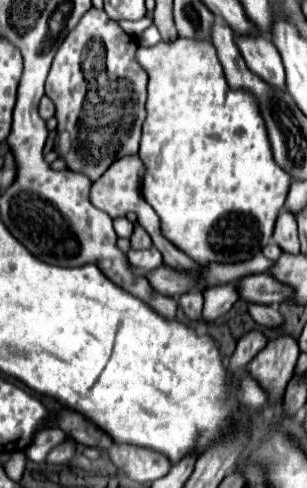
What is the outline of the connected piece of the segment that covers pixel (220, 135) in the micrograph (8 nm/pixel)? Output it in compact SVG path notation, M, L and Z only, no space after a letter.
M178 38L172 44L160 42L152 48L138 48L138 62L150 76L148 118L138 152L146 168L142 196L158 214L162 236L200 266L212 262L236 264L254 258L270 242L290 188L290 176L272 158L266 126L254 96L228 88L212 44L194 44L194 40L186 38Z

